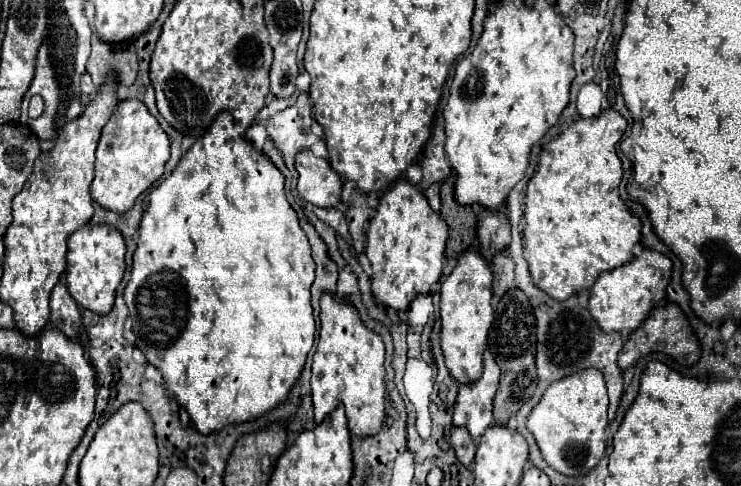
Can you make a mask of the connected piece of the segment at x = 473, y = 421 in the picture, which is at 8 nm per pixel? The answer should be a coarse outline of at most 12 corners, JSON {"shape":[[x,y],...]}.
{"shape":[[484,350],[484,372],[458,384],[454,426],[478,440],[492,424],[500,368]]}

